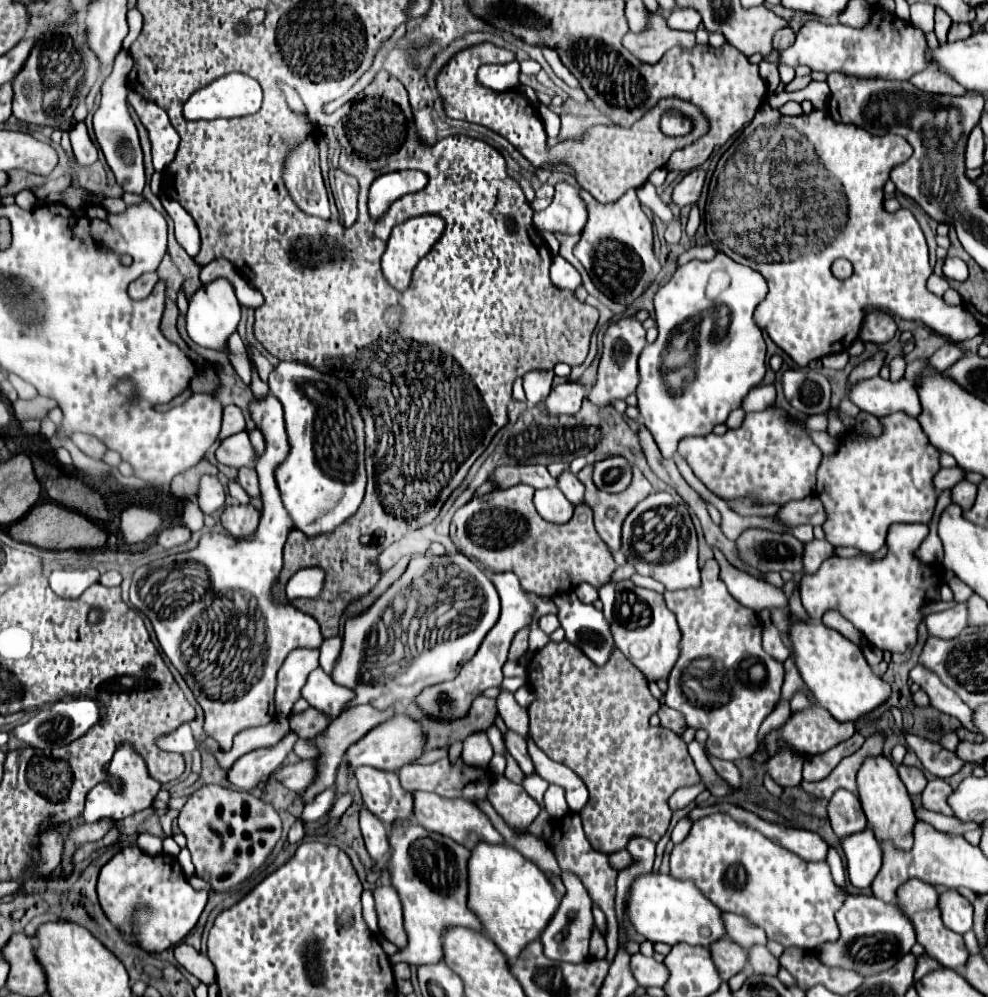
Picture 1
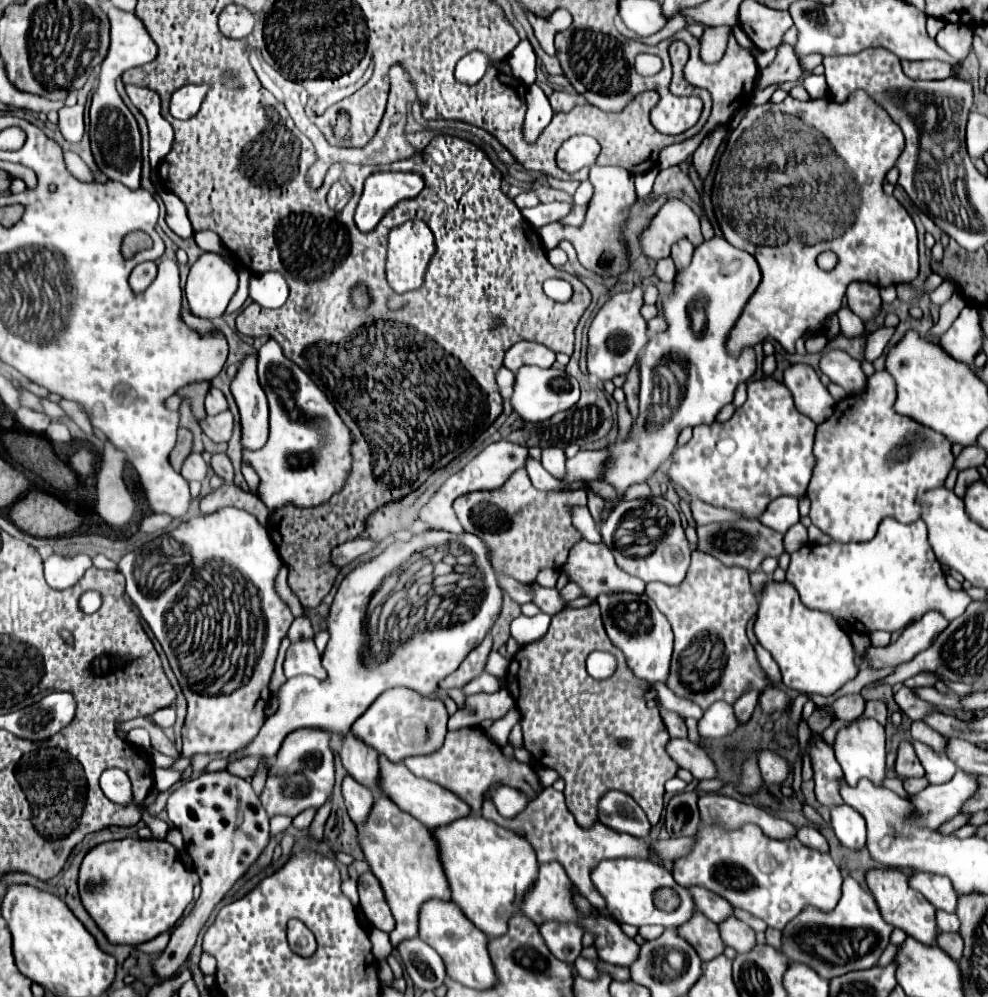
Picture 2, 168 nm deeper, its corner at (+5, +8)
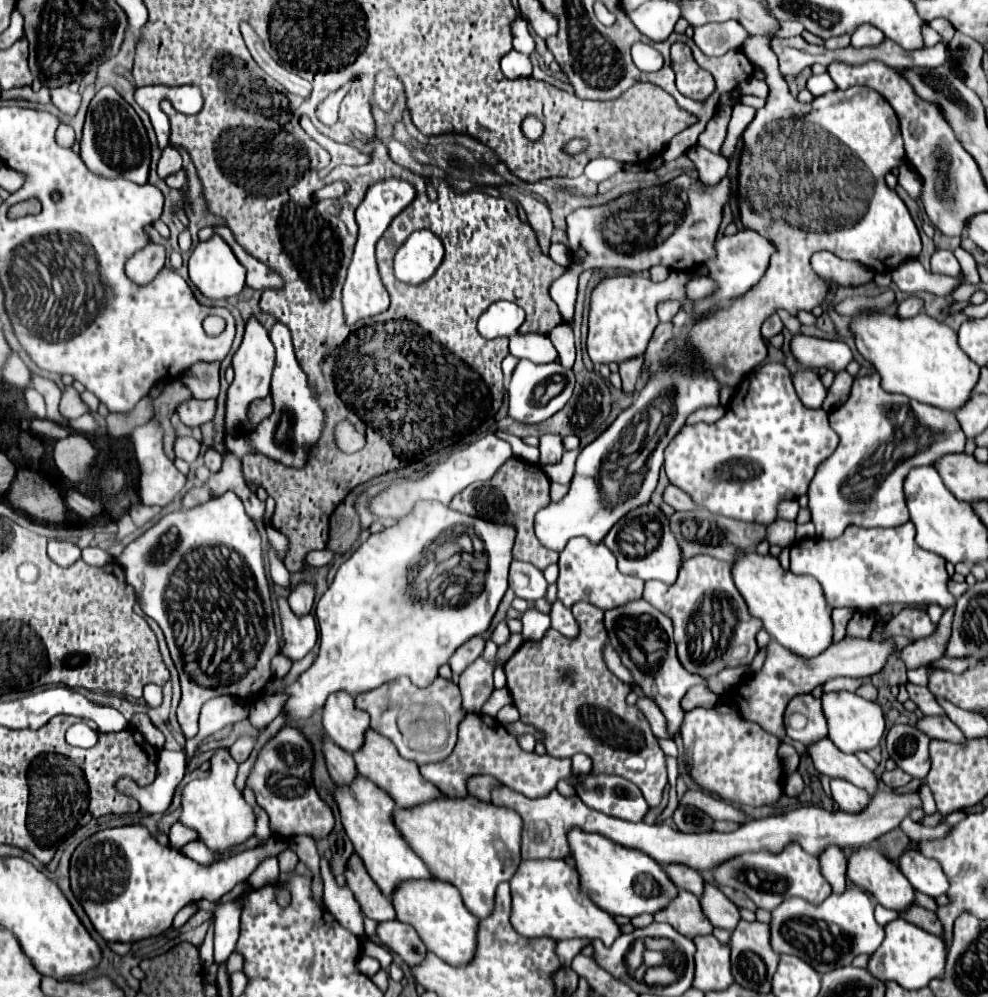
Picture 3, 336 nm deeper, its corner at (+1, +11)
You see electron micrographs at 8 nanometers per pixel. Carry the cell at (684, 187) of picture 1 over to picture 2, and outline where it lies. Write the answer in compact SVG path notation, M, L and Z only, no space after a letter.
M718 127L718 129L712 131L712 133L702 141L702 145L694 151L694 155L692 155L692 165L694 165L694 169L696 169L696 173L698 173L700 179L704 179L706 173L710 171L710 165L712 165L712 161L714 161L716 149L718 149L718 145L722 143L722 139L726 137L726 133L728 133L728 131L726 131L724 127Z

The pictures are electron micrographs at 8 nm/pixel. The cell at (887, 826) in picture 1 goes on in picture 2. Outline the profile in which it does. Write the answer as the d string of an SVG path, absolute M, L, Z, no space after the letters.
M874 719L852 721L852 725L848 729L838 731L836 743L834 743L834 753L844 771L844 779L846 779L846 783L850 783L850 787L856 787L860 779L870 779L874 785L884 787L884 779L886 779L884 741L886 741L884 727Z

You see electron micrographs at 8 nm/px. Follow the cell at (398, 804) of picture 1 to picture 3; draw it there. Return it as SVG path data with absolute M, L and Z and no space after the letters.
M334 692L322 708L322 726L328 738L348 752L356 752L364 742L364 732L370 728L370 716L354 706L348 692Z

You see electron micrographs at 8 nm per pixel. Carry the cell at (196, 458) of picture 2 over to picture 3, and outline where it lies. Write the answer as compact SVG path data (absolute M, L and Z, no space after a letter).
M178 436L174 442L174 452L178 458L184 458L186 462L194 462L200 454L200 442L190 436Z

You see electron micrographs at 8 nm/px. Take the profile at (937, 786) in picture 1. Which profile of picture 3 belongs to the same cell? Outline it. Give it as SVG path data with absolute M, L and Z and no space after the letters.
M894 768L892 772L884 772L882 774L882 782L886 784L886 786L890 786L890 788L898 788L898 786L904 786L904 784L908 784L912 778L906 774L906 772L902 772L900 768Z

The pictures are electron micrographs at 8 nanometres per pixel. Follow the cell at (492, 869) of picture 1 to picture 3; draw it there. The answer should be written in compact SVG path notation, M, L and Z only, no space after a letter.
M470 794L464 798L442 796L418 808L396 808L394 824L398 824L398 832L402 832L402 838L424 860L430 872L458 888L464 906L476 918L486 918L492 912L498 884L510 880L520 864L522 818L510 808L478 800Z

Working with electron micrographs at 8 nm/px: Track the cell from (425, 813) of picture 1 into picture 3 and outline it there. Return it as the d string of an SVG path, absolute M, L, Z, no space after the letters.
M374 730L366 732L366 744L362 744L362 748L358 752L354 752L352 756L354 756L354 762L356 762L358 774L372 780L378 788L382 788L386 794L390 794L390 798L394 800L394 804L398 808L412 808L416 804L422 804L422 802L428 802L428 800L434 800L434 798L442 796L436 786L432 786L430 782L426 782L420 776L418 766L414 762L402 758L398 754L396 746Z

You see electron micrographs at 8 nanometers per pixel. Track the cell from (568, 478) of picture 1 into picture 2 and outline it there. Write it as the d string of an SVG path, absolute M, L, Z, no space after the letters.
M558 447L544 449L542 451L542 465L556 479L564 479L566 477L566 455L564 455L562 449L558 449Z

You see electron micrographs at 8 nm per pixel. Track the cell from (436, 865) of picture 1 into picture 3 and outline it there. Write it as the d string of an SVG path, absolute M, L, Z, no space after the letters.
M356 776L356 780L352 780L350 784L334 786L332 796L338 804L340 820L342 820L346 836L350 838L350 842L354 846L354 852L362 858L368 874L380 886L382 894L386 894L390 898L394 888L402 880L432 878L426 864L418 856L414 856L410 846L404 842L400 832L396 830L396 826L392 822L392 812L396 806L394 806L394 800L382 788L374 786L364 776Z

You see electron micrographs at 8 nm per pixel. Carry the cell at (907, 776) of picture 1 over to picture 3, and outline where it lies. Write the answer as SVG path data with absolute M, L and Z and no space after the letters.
M894 724L886 734L886 750L890 758L912 778L926 778L930 770L928 744L930 738L908 724Z

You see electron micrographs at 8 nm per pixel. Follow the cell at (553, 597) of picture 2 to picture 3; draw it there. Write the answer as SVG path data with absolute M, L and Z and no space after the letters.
M514 560L510 566L508 584L518 598L524 598L528 602L544 598L546 588L548 588L544 574L534 564L520 562L520 560Z

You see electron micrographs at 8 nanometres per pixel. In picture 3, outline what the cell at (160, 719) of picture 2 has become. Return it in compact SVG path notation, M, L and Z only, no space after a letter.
M150 682L150 684L144 686L142 698L146 700L148 706L160 706L160 702L162 702L162 688L160 688L158 684L152 684L152 682Z

